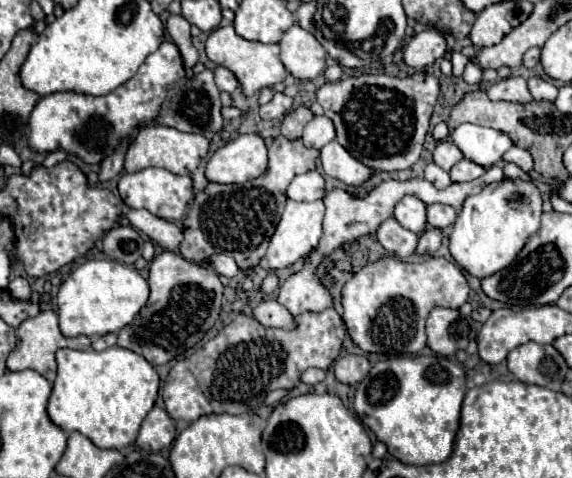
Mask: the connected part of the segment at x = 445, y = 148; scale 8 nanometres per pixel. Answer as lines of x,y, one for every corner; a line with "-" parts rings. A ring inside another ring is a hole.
441,141
433,151
433,161
445,171
449,171
461,159
463,159
463,153
453,141

